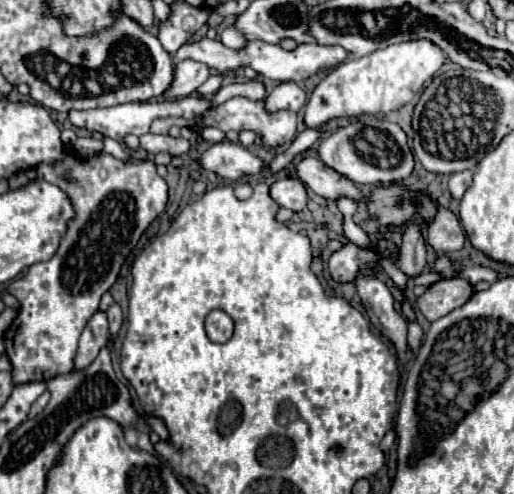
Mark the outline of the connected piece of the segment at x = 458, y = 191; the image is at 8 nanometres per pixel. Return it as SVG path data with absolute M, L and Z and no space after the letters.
M463 170L463 172L451 174L451 178L449 178L449 192L451 192L453 198L457 198L457 200L463 198L465 190L467 190L469 184L471 184L471 174L473 174L471 170Z

